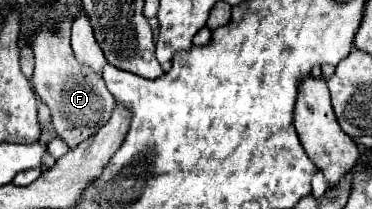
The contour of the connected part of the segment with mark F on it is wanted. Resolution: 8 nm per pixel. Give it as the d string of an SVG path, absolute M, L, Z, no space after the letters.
M72 20L58 22L58 28L42 28L42 32L34 32L28 46L36 58L36 70L32 76L34 90L38 98L50 108L56 134L70 148L76 148L110 120L116 100L108 92L100 74L86 68L86 64L78 64L70 46L70 28Z

